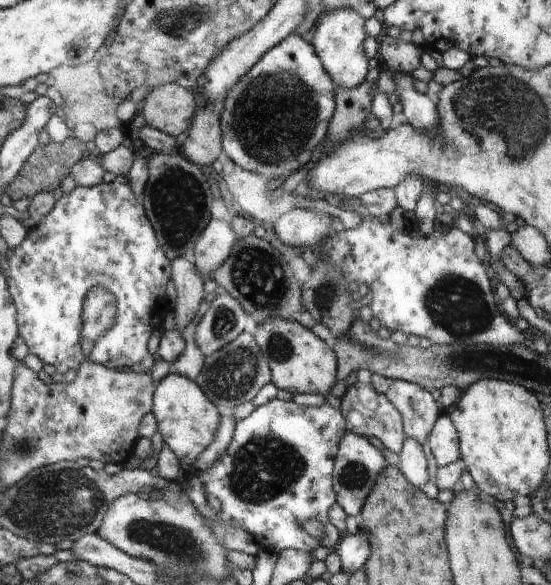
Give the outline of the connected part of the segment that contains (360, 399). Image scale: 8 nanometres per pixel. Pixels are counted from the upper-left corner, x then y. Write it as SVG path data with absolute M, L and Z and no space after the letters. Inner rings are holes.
M357 381L347 388L339 410L345 420L347 432L352 431L365 438L375 436L385 448L399 455L407 437L402 428L401 414L385 399L386 397L375 392L369 383Z

